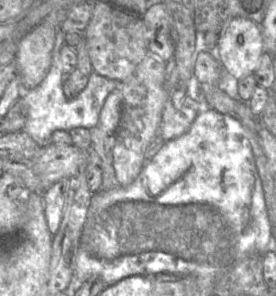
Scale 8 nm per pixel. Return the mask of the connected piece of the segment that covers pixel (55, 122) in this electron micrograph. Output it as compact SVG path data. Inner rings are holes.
M61 30L56 33L51 66L46 77L38 86L24 90L20 96L27 108L27 120L23 130L41 146L50 142L52 133L56 130L69 132L74 128L91 129L97 126L105 99L121 83L92 72L86 87L75 98L67 99L63 91L66 75L62 71L60 60L60 50L66 44L65 35Z

